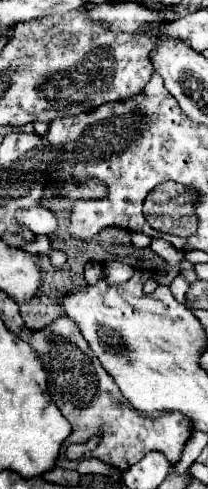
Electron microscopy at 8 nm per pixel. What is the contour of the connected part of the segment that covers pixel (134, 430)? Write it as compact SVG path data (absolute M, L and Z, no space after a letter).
M60 316L60 318L56 318L54 320L54 324L50 324L50 326L46 326L46 328L42 328L42 330L36 330L36 332L22 332L20 328L16 328L16 332L40 354L40 358L44 360L44 368L46 368L46 374L48 374L48 390L50 390L50 394L52 394L52 400L56 402L56 406L60 408L60 412L72 422L72 434L66 438L66 444L74 444L74 442L88 442L92 436L100 436L100 442L98 442L98 450L96 450L96 454L94 452L90 452L90 454L86 454L84 458L88 458L88 456L96 456L98 460L102 460L104 464L108 464L108 466L112 466L112 468L118 468L118 470L128 470L132 464L136 464L140 458L144 458L144 454L148 454L148 452L162 452L166 458L168 458L168 462L170 464L176 464L176 460L180 460L180 452L184 452L184 444L188 442L188 438L192 436L192 422L190 422L190 418L188 416L184 416L184 414L180 414L180 412L152 412L152 414L146 414L146 412L136 412L134 408L132 408L132 404L128 404L128 400L120 394L120 388L116 386L116 382L112 380L112 376L100 366L100 362L98 362L98 358L94 356L94 352L88 348L88 344L84 342L84 338L80 336L80 330L78 330L78 326L76 324L72 324L72 320L70 318L66 318L66 316Z

